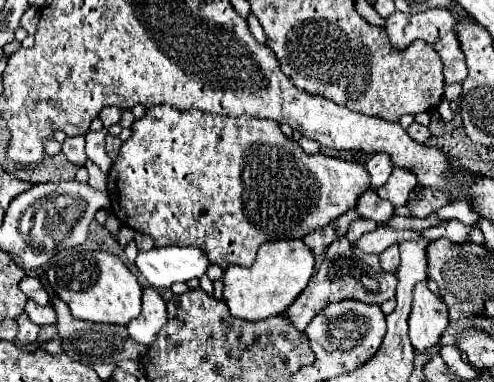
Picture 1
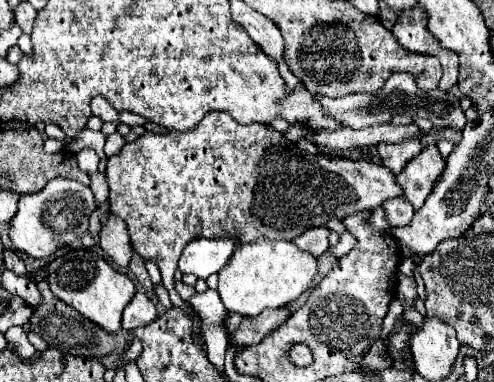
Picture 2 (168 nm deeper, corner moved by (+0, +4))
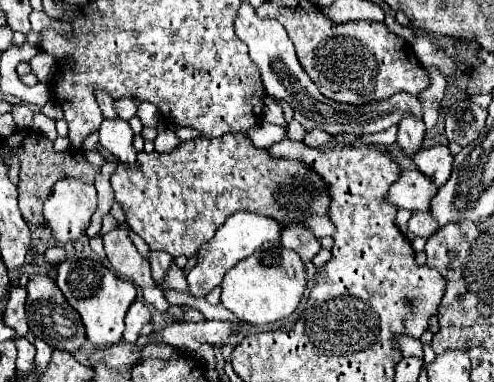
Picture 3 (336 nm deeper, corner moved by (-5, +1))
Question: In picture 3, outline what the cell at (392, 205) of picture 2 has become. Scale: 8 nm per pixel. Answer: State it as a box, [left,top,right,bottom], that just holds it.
[409,211,441,239]

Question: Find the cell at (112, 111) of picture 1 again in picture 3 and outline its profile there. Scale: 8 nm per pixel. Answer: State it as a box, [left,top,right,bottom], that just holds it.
[95,91,117,119]

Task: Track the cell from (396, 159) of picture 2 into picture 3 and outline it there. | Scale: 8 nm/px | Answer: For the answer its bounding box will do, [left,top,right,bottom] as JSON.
[397,113,425,155]

